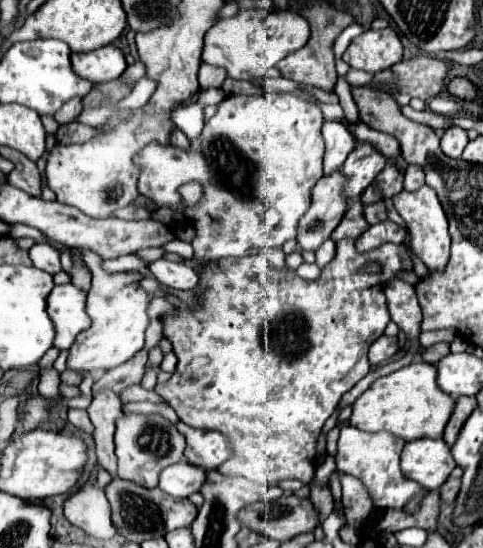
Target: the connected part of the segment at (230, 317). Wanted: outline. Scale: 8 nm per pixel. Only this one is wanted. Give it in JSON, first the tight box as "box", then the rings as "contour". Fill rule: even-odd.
{"box":[156,239,412,487],"contour":[[[342,239],[336,245],[336,257],[334,261],[322,269],[322,275],[318,281],[304,281],[300,277],[294,275],[294,271],[274,271],[266,259],[262,257],[242,257],[242,259],[222,259],[218,261],[220,267],[218,269],[198,269],[200,271],[200,285],[194,291],[174,291],[176,297],[180,297],[182,301],[186,301],[188,305],[194,307],[194,311],[186,313],[176,309],[176,315],[170,313],[164,319],[164,337],[172,343],[172,349],[178,357],[178,371],[176,375],[162,383],[156,385],[156,393],[178,413],[180,421],[190,425],[190,427],[198,427],[198,429],[212,429],[212,431],[220,431],[222,435],[228,437],[232,451],[232,457],[222,463],[218,467],[218,471],[222,475],[230,475],[230,477],[244,477],[252,483],[260,483],[260,485],[268,485],[268,487],[276,487],[280,485],[280,481],[284,479],[298,479],[302,483],[310,483],[316,471],[316,463],[314,463],[314,451],[316,451],[316,439],[326,423],[326,419],[332,415],[332,411],[338,407],[344,391],[350,391],[368,371],[370,371],[370,363],[368,363],[368,347],[372,345],[374,339],[378,339],[386,327],[386,323],[390,321],[390,313],[386,307],[386,297],[384,297],[384,279],[382,277],[394,277],[396,271],[404,269],[412,269],[410,257],[406,253],[404,245],[394,245],[394,243],[386,243],[370,253],[356,253],[354,249],[354,241],[352,239]],[[368,261],[378,261],[382,265],[382,275],[380,277],[372,277],[372,275],[360,275],[358,269],[364,267]]]}

